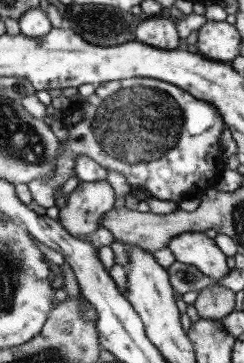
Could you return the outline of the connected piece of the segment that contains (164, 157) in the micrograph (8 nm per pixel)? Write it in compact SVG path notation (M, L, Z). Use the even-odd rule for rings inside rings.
M127 78L99 83L95 92L87 98L77 101L76 109L83 111L83 118L67 126L67 138L57 146L54 169L50 179L38 178L26 185L31 193L31 200L43 209L54 206L53 193L67 178L76 176L73 167L77 154L94 160L106 171L113 170L123 174L131 190L145 189L145 198L170 201L178 204L185 197L204 196L208 194L225 168L219 136L225 128L221 115L211 104L197 100L187 92L165 83L149 78Z

